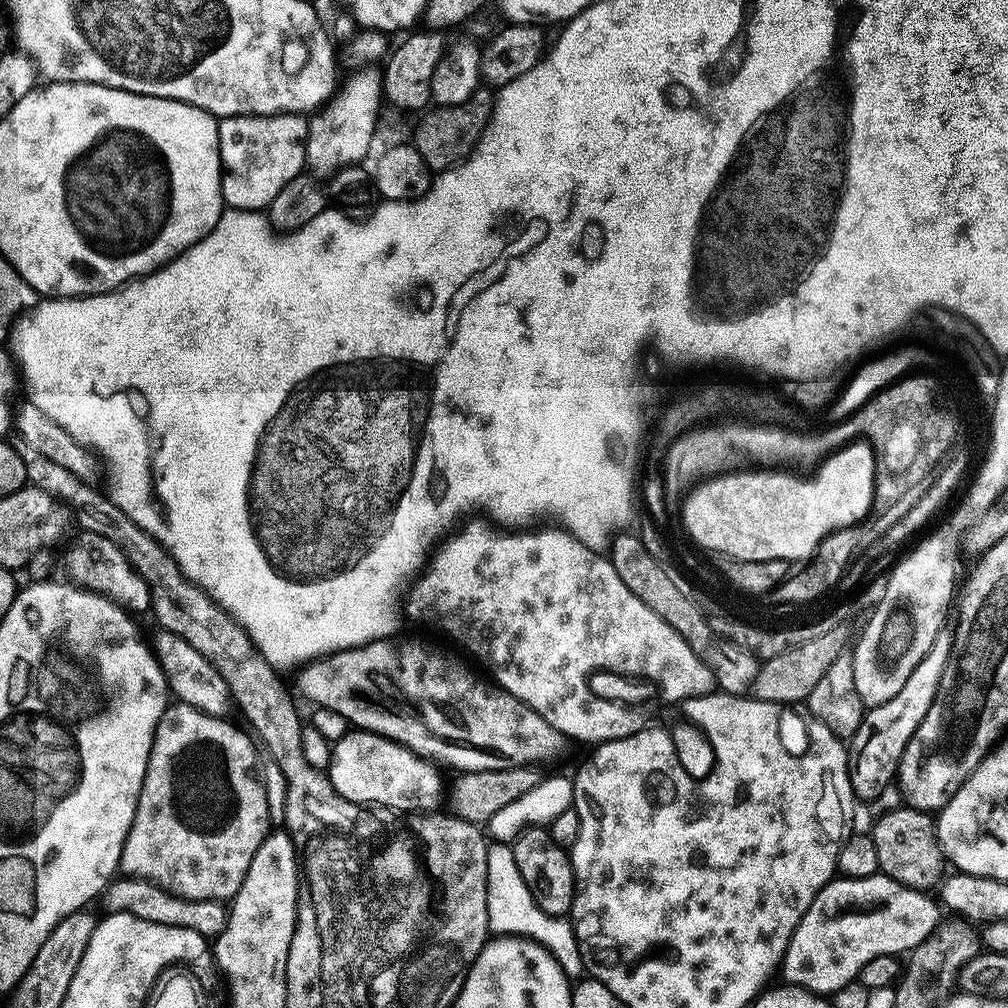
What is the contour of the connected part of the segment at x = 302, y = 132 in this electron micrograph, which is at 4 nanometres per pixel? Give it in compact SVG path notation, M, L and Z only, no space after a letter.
M294 112L273 116L225 116L220 126L220 189L229 208L264 210L279 191L303 173L308 158L308 120Z

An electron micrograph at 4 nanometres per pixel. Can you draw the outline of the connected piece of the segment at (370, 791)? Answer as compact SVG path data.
M349 731L347 736L335 741L332 763L326 775L338 790L341 800L349 800L357 806L381 804L384 808L401 808L404 814L416 814L421 810L432 810L442 800L442 784L437 765L415 752L395 744L377 732Z

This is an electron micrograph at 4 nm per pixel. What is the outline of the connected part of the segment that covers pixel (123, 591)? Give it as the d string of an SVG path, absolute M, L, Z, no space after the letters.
M81 531L80 537L68 548L64 556L64 568L68 571L67 579L75 587L91 592L97 596L105 596L113 604L129 613L148 612L152 603L153 593L148 583L139 576L132 566L131 560L124 556L124 549L116 545L110 538L102 534Z

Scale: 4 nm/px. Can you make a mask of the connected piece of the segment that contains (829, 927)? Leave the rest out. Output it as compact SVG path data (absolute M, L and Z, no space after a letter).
M877 874L870 878L833 878L819 892L810 906L807 917L796 928L796 934L788 944L787 963L797 964L804 972L817 972L806 981L808 991L817 994L831 994L859 977L862 966L878 954L911 953L919 944L925 943L938 927L936 908L938 904L931 895L919 888L907 888L894 882L889 876Z

